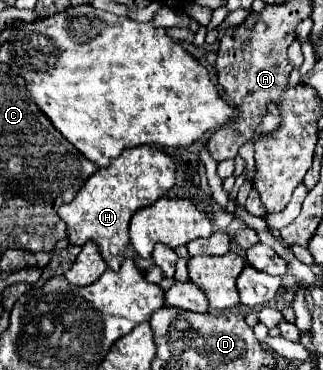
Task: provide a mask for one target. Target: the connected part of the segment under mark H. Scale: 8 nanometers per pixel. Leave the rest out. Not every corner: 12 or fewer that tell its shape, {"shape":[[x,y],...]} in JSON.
{"shape":[[127,149],[59,207],[67,271],[95,283],[137,259],[129,221],[175,185],[175,161]]}

